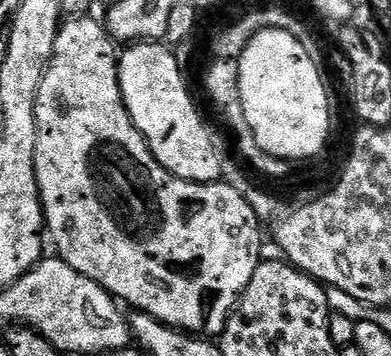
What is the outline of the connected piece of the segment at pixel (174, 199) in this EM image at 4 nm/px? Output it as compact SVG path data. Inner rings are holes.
M76 16L65 21L54 40L52 59L48 61L48 67L36 97L36 183L40 189L40 205L44 207L47 237L50 242L52 237L52 242L56 245L55 253L63 262L70 264L74 272L97 282L107 294L119 300L125 307L133 306L131 308L133 311L154 316L154 320L173 326L176 330L183 330L184 333L193 336L203 336L209 340L223 334L229 314L236 306L236 301L239 300L246 284L250 284L250 276L254 276L254 272L262 261L261 219L257 218L252 211L252 206L246 204L246 200L238 196L238 192L234 192L227 182L221 180L187 182L184 178L176 178L169 174L168 169L152 155L152 149L148 147L142 132L134 124L120 91L117 43L108 33L105 23L95 22L92 16Z

